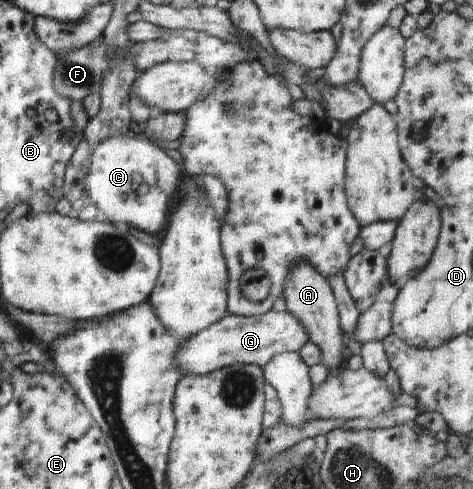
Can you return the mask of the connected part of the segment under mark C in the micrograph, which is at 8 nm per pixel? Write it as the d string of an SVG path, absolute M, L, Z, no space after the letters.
M136 131L114 133L105 137L91 155L85 179L87 194L104 213L106 221L124 222L154 236L168 223L170 199L176 197L180 183L179 165L167 154Z

